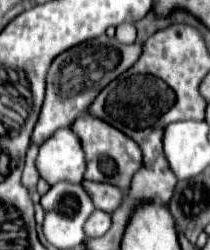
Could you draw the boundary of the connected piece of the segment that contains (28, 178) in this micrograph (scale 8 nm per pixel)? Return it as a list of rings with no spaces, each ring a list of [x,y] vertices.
[[[30,146],[28,154],[26,154],[26,166],[24,166],[24,172],[22,172],[22,184],[28,188],[28,192],[34,192],[36,190],[36,182],[40,180],[38,170],[34,166],[36,154],[38,154],[38,146]]]

